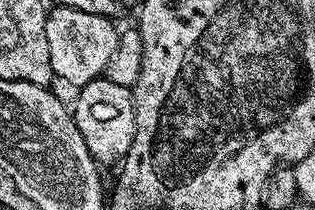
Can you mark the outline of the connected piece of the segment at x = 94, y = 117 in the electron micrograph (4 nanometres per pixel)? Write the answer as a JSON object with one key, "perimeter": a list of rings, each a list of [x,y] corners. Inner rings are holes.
{"perimeter":[[[98,77],[90,83],[84,83],[76,94],[77,100],[73,103],[71,127],[74,132],[77,130],[81,134],[81,139],[85,142],[90,157],[98,159],[101,163],[115,162],[116,164],[124,160],[135,131],[135,113],[130,88],[120,87],[115,85],[115,81]]]}

